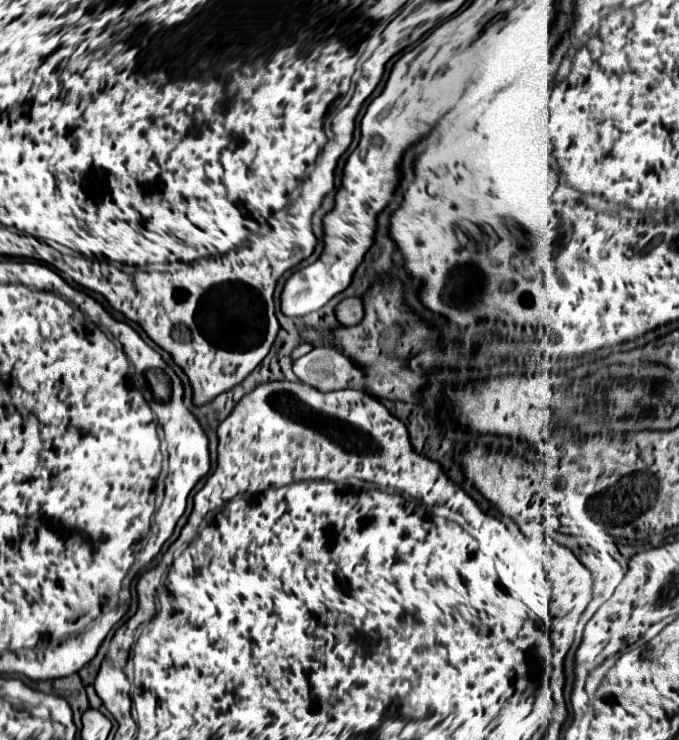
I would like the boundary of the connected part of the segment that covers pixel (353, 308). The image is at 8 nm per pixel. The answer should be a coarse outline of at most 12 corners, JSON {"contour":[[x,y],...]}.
{"contour":[[347,298],[337,306],[337,320],[355,326],[363,320],[363,302]]}

